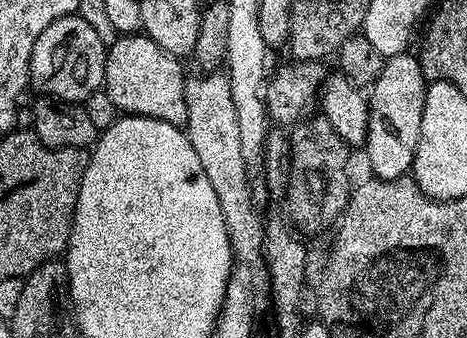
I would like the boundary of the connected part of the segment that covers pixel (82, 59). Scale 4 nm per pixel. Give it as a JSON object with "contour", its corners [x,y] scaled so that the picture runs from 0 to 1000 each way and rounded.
{"contour":[[[167,47],[126,53],[116,71],[107,71],[107,83],[99,83],[99,95],[90,95],[90,107],[81,107],[81,118],[73,130],[64,210],[66,240],[86,263],[88,281],[124,290],[131,302],[178,308],[203,266],[221,257],[225,157],[227,130],[210,107],[210,95],[201,95],[201,83],[193,83],[193,71],[184,71],[184,59],[176,59]]]}

